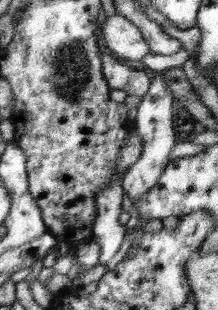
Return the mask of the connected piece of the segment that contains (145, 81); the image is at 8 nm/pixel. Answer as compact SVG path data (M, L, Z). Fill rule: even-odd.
M103 52L104 79L108 81L113 90L126 91L127 95L145 96L149 88L149 75L145 71L135 71L123 63L119 63L115 57Z

